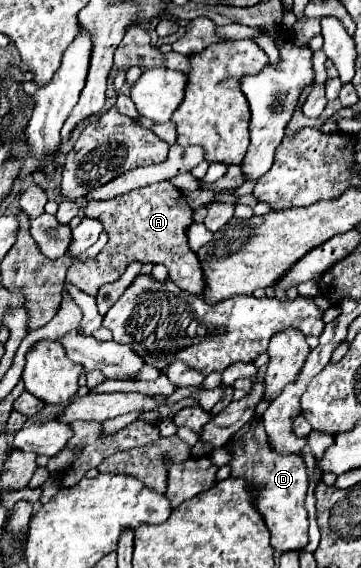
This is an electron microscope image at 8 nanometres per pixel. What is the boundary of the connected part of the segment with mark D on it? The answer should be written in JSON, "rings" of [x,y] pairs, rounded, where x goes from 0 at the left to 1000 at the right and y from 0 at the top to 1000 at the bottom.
{"rings":[[[701,732],[673,757],[662,757],[634,782],[623,785],[640,796],[640,838],[645,842],[679,842],[690,856],[706,859],[706,891],[723,898],[740,930],[751,937],[751,961],[762,972],[828,972],[850,961],[856,954],[856,905],[845,898],[845,873],[856,859],[856,842],[850,842],[850,824],[834,810],[828,799],[812,803],[784,803],[751,792],[740,778],[740,764],[729,757],[723,732]]]}

